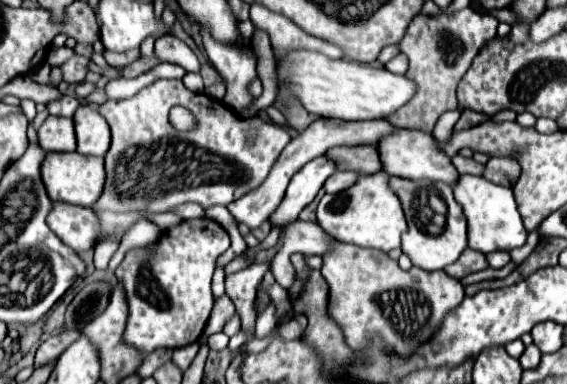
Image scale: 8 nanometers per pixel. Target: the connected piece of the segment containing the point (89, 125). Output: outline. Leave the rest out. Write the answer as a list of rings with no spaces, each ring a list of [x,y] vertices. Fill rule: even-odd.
[[[80,105],[73,117],[78,139],[78,153],[104,157],[110,149],[110,127],[106,119],[92,111],[88,105]]]

